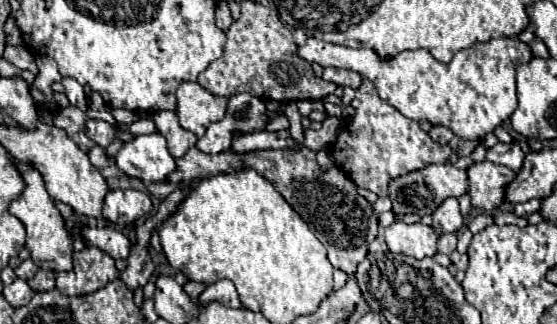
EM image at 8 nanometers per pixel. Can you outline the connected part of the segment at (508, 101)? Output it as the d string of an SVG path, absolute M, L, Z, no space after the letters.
M307 38L305 44L297 48L297 54L307 62L321 64L323 68L335 66L359 72L363 78L371 80L377 86L379 96L395 106L403 116L417 122L427 120L431 124L447 126L467 140L483 140L487 132L493 132L511 116L517 106L515 66L533 58L529 46L513 38L473 44L455 52L449 64L437 62L427 50L407 50L391 60L381 60L373 50L355 50L317 38Z

